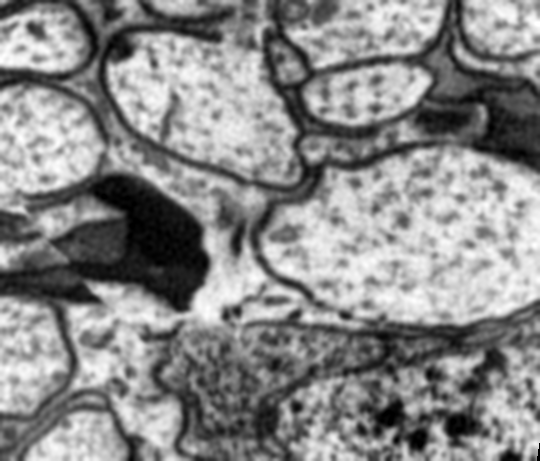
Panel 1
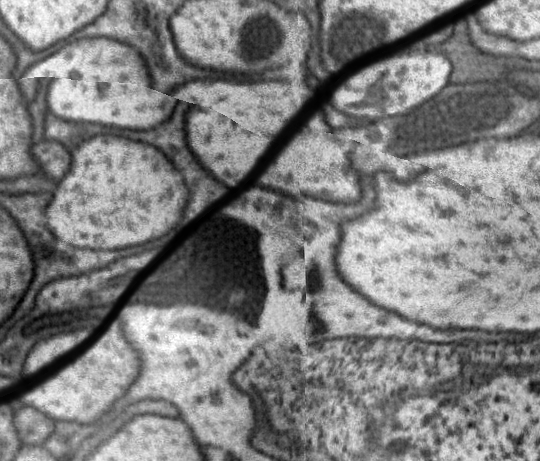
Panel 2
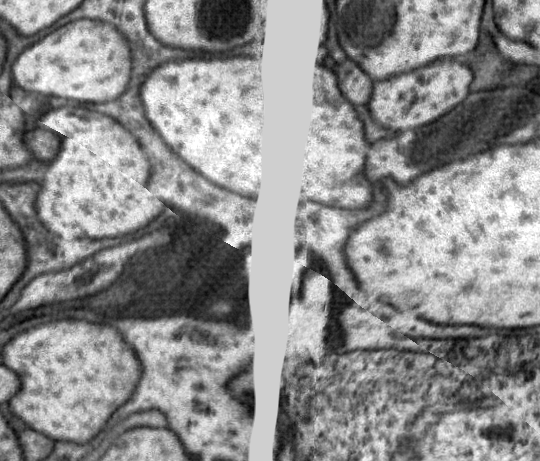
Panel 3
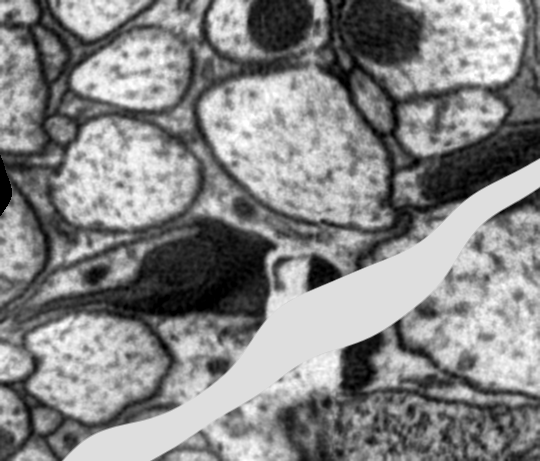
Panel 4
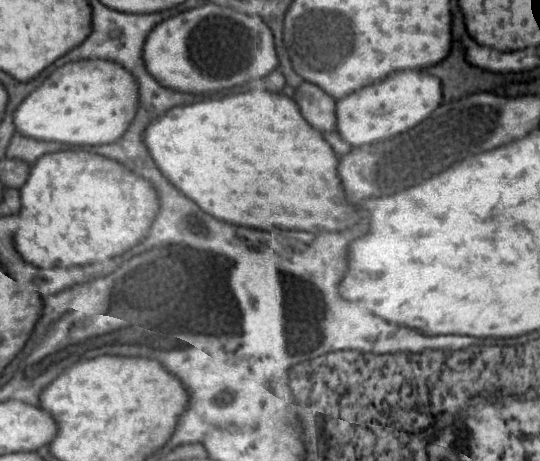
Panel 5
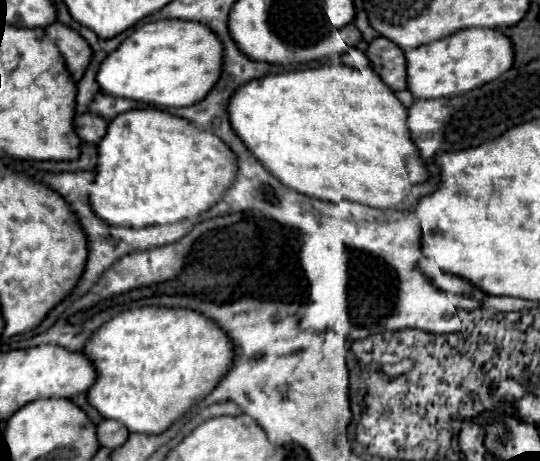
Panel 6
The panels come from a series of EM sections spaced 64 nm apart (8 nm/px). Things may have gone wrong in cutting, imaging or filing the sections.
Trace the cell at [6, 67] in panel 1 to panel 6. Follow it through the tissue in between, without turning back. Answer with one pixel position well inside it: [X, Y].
[166, 64]

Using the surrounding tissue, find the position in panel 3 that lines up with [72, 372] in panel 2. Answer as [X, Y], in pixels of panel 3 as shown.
[66, 391]

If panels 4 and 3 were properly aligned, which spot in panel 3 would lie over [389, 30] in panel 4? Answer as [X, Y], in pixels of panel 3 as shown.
[377, 19]

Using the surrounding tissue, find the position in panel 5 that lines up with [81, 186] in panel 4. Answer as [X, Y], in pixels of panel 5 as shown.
[34, 229]

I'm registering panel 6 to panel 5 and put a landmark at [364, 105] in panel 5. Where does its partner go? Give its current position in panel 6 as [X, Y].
[432, 62]

